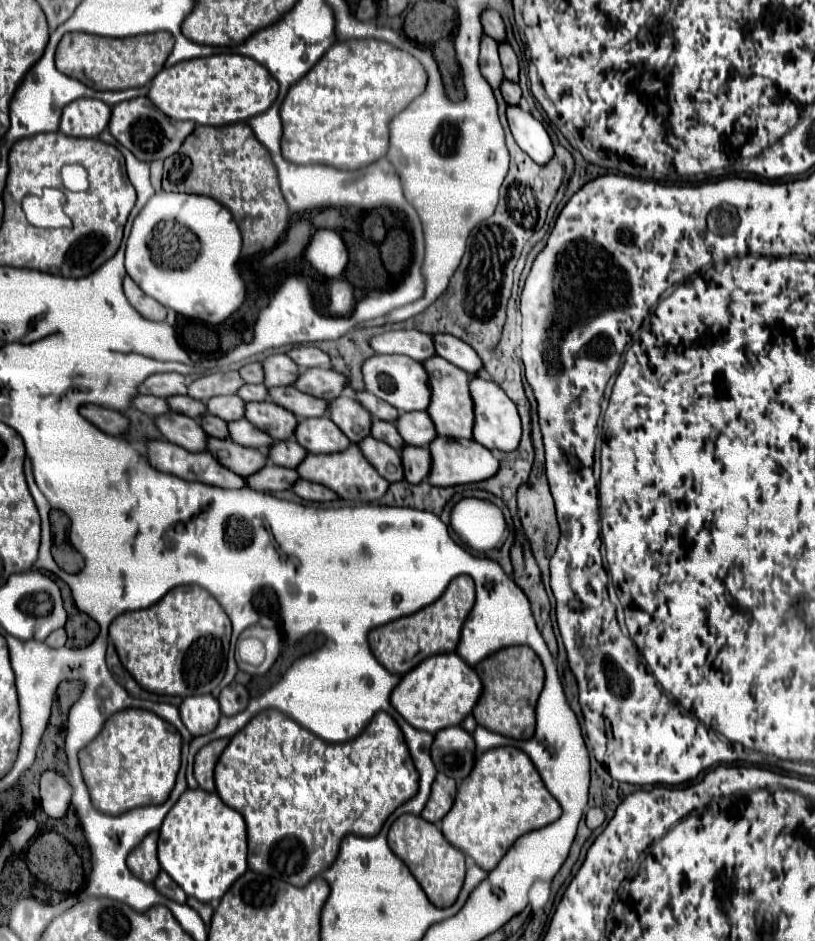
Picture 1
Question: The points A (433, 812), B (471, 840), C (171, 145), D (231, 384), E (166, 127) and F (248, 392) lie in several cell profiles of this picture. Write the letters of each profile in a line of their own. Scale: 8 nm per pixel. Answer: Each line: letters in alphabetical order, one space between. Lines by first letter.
A
B
C E
D
F

